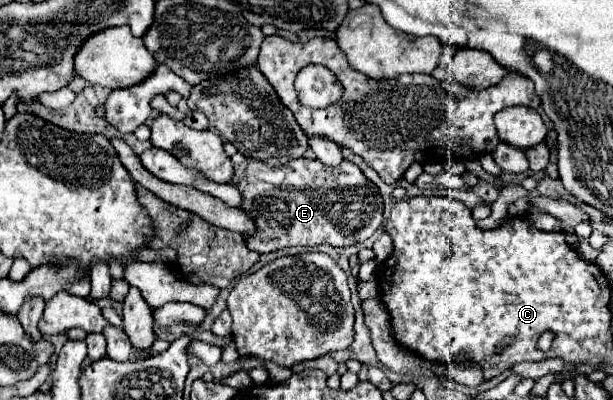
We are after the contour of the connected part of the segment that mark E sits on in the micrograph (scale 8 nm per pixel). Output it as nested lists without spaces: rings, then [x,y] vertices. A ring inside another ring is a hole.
[[[306,157],[292,159],[282,167],[270,167],[252,159],[248,161],[246,177],[238,181],[236,187],[244,195],[242,207],[256,219],[256,247],[250,249],[258,253],[270,253],[292,245],[316,247],[320,243],[350,247],[358,241],[366,241],[382,223],[384,203],[378,187],[348,159],[342,159],[336,167]]]

